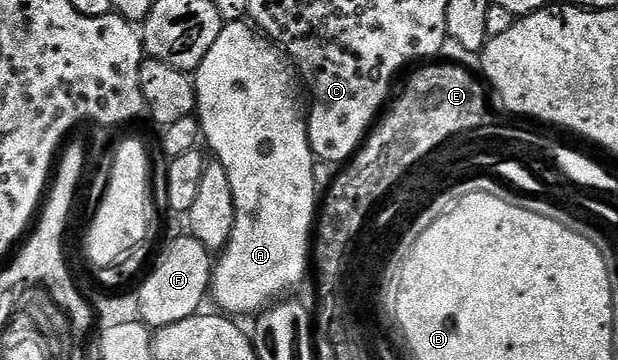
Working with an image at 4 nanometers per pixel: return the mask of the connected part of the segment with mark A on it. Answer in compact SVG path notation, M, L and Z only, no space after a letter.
M247 23L224 24L221 35L217 35L217 43L213 43L213 47L209 47L209 55L205 55L205 59L200 63L198 69L194 70L193 80L201 137L205 145L207 141L208 147L215 152L212 153L214 160L222 163L229 175L229 183L233 187L233 207L235 208L233 231L229 235L227 246L218 254L211 271L209 297L212 302L215 300L220 305L218 308L224 314L234 315L236 318L247 317L250 313L258 315L272 303L286 298L290 294L287 293L290 289L297 288L306 277L307 280L309 277L309 254L313 249L313 226L317 221L317 197L315 201L315 165L317 166L317 158L311 152L311 144L307 138L307 118L304 106L299 106L301 85L297 80L297 73L292 62L266 36L260 35Z

